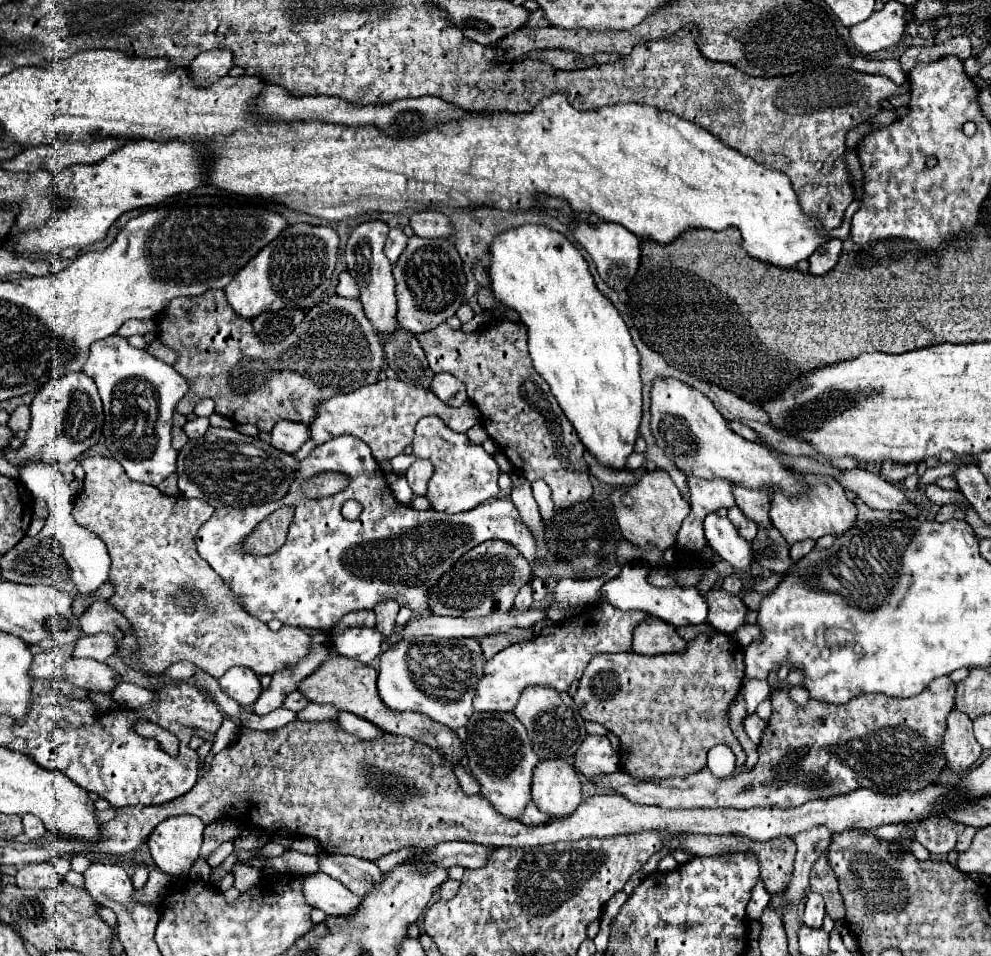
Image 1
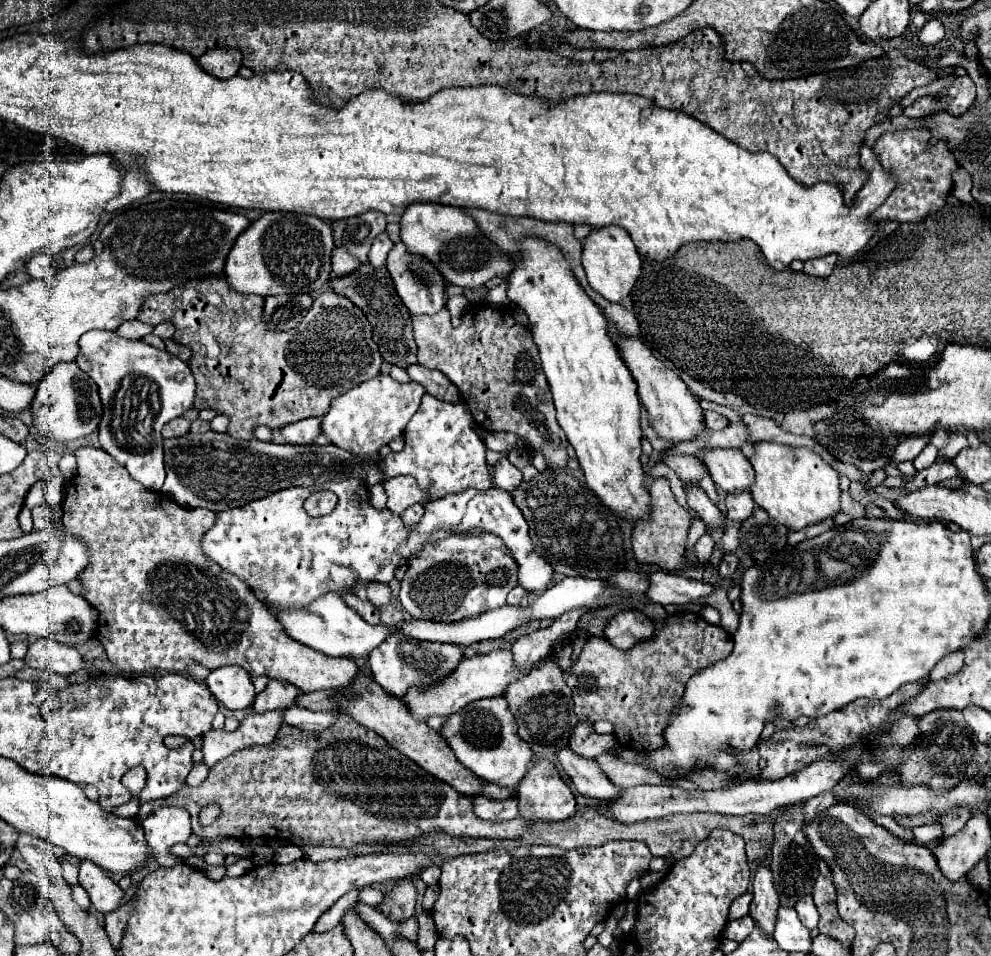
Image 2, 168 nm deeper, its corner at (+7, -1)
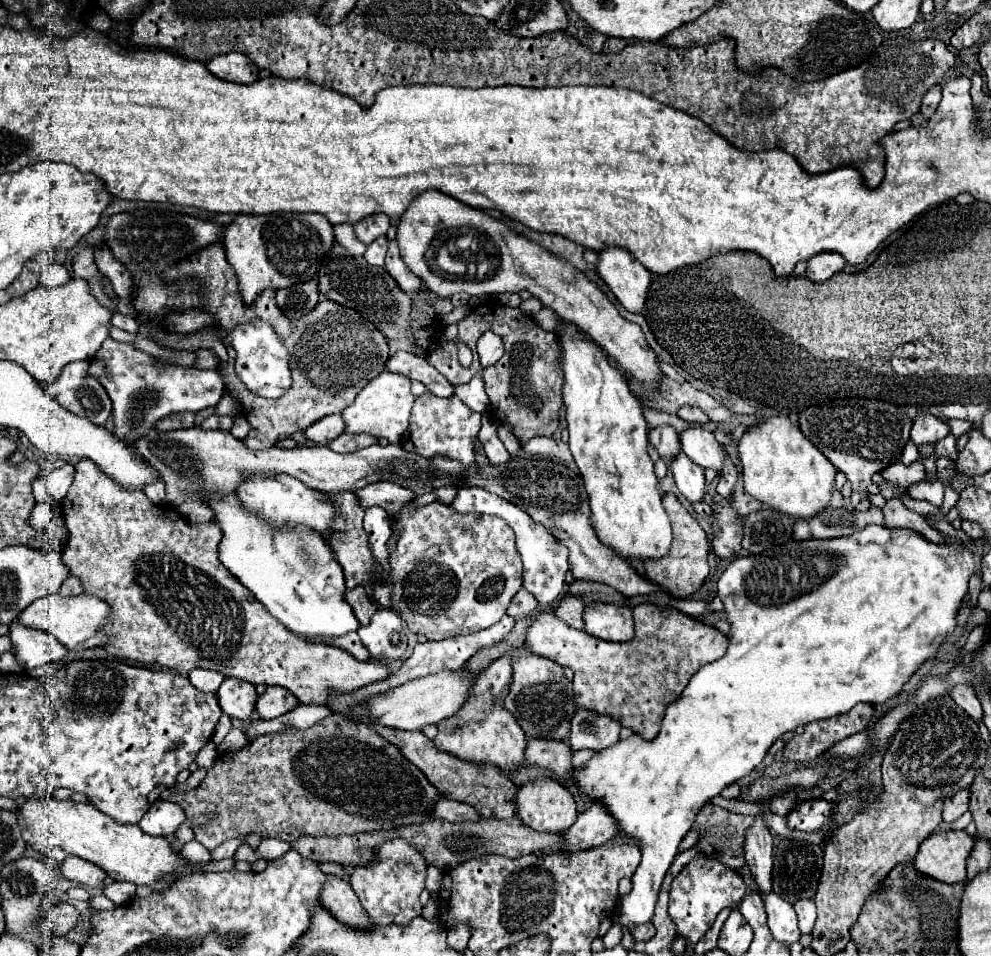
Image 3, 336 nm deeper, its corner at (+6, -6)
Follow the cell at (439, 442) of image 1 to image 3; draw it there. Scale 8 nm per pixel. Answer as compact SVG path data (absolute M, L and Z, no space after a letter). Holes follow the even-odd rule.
M425 392L413 404L409 426L403 434L403 446L425 458L431 458L435 454L445 454L453 456L455 460L461 460L463 464L475 464L473 442L477 438L479 428L481 428L481 414L473 412L457 396L439 398L431 392Z

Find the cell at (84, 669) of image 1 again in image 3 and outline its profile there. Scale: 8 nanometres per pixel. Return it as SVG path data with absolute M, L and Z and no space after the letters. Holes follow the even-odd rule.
M13 622L9 636L13 644L11 652L23 670L43 666L51 660L63 660L67 654L67 648L49 636L49 632L41 632L41 628L27 628Z

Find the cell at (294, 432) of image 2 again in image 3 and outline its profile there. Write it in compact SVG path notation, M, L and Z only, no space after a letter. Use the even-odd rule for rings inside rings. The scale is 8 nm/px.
M331 414L325 416L321 420L317 420L317 424L311 424L305 430L305 436L317 444L329 444L331 440L335 440L339 434L345 432L345 420L341 414Z

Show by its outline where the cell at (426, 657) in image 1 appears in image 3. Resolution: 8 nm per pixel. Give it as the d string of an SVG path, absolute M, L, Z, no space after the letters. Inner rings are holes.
M377 610L367 626L359 628L359 638L371 652L373 660L391 662L407 650L407 636L403 632L403 620L393 610Z

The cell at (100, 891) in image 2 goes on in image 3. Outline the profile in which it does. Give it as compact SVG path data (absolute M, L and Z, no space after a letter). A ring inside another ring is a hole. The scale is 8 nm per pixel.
M67 856L61 864L61 874L67 880L73 880L77 884L81 884L83 888L95 888L95 886L103 886L105 882L105 872L101 868L97 868L97 864L89 864L87 860L81 860L77 856Z

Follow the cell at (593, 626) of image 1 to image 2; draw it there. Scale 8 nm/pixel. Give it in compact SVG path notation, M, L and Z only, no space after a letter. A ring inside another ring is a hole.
M500 649L500 651L492 651L488 655L476 655L472 659L464 659L460 663L460 669L456 669L450 677L446 677L438 685L428 685L428 689L424 689L422 693L420 693L420 689L408 691L408 695L404 697L404 703L414 713L416 719L428 719L430 715L448 717L448 715L456 713L458 709L462 709L474 701L500 697L500 695L504 695L504 691L510 683L526 677L532 669L532 667L520 669L512 661L514 661L514 657L512 657L510 649Z

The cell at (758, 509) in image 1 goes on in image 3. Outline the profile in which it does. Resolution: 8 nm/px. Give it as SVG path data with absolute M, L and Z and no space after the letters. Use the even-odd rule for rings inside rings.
M695 424L679 434L679 442L681 442L681 450L701 468L721 470L725 452L709 430Z

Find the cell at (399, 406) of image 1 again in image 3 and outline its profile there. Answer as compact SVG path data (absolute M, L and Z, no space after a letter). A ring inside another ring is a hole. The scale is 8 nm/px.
M381 372L357 394L355 402L343 410L347 432L349 434L369 432L375 438L383 436L391 444L397 444L401 442L401 436L405 428L409 426L409 414L411 414L413 402L415 402L415 396L411 392L411 380L407 376L393 374L393 372Z

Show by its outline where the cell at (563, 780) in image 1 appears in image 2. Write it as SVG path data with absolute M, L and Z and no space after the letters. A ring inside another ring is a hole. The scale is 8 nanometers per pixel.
M536 761L526 777L518 785L520 815L524 819L544 819L544 821L564 821L576 813L576 799L570 787L560 777L558 769L550 761Z

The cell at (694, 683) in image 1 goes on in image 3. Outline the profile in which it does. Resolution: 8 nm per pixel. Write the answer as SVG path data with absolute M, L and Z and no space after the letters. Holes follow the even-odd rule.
M655 604L635 606L633 620L635 620L635 636L629 642L607 642L607 640L593 638L583 630L575 630L575 628L567 626L561 618L555 616L555 612L549 610L549 612L541 612L535 618L535 622L527 628L525 646L533 654L551 658L561 666L569 666L575 672L573 690L575 690L577 706L593 708L599 714L609 714L609 716L617 718L623 726L633 728L635 734L653 740L659 734L665 708L673 700L677 700L677 696L683 692L683 688L687 686L691 676L701 666L715 662L725 654L727 638L719 630L715 630L691 616L685 616L675 608L661 610Z

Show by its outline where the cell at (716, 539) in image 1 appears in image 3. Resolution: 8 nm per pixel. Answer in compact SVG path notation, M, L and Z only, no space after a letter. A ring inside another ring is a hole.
M679 452L671 462L669 470L673 474L673 480L679 488L679 492L693 504L703 500L705 492L705 472L701 466L697 466L687 454Z

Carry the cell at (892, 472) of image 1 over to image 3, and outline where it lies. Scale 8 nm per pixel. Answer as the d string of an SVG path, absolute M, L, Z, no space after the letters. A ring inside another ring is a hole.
M917 414L913 428L911 428L911 440L919 446L919 444L935 444L939 440L943 440L947 434L951 432L949 424L933 414Z

